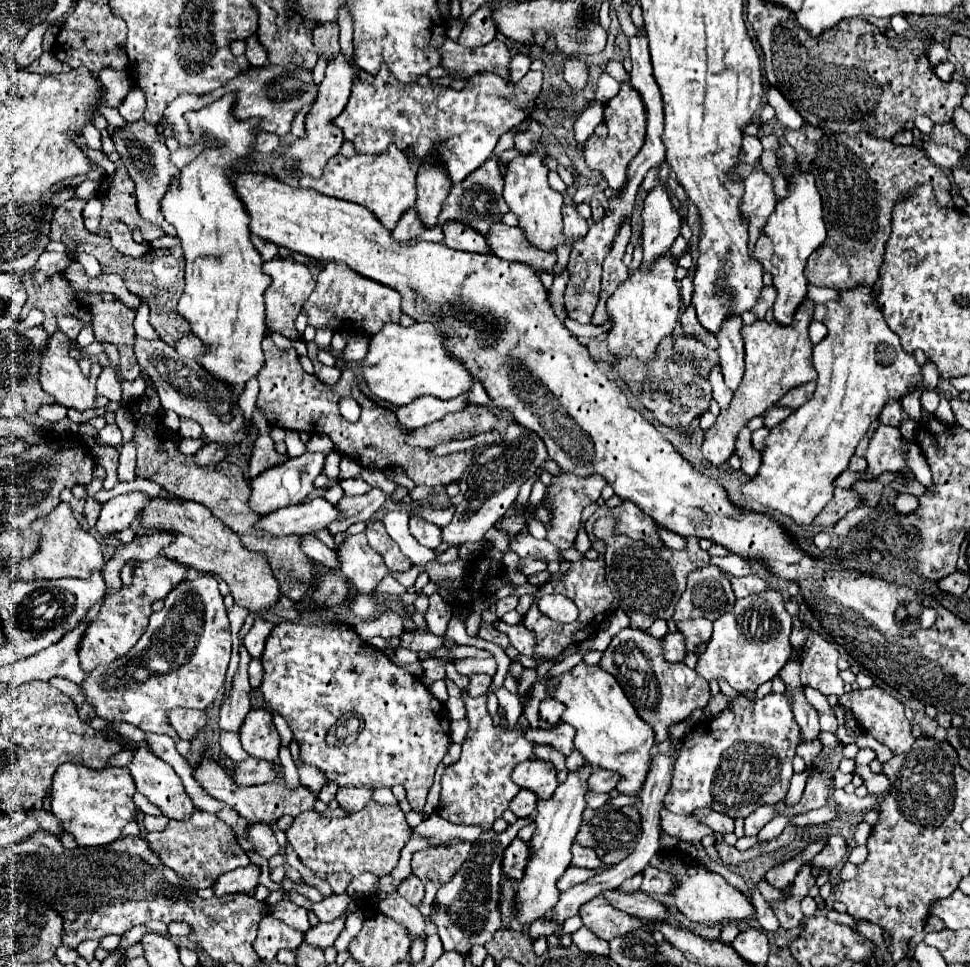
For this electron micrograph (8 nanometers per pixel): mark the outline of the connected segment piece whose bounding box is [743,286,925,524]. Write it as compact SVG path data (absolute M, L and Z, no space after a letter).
M861 286L851 292L841 292L839 304L837 302L825 304L827 306L825 326L829 332L819 344L815 344L811 356L811 364L819 374L817 390L809 402L805 402L779 426L771 428L771 434L765 440L765 448L761 450L763 454L761 468L757 476L743 486L745 496L791 516L799 524L811 524L817 518L817 514L827 506L827 502L833 498L835 480L839 478L841 472L847 470L861 436L867 432L871 422L877 420L887 398L901 398L913 386L921 386L921 390L925 390L921 382L919 364L913 358L913 354L907 354L903 350L899 338L887 326L877 306L877 294L879 294L877 286L873 288Z

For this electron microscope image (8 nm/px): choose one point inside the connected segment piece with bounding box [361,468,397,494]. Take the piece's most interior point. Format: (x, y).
(371, 477)

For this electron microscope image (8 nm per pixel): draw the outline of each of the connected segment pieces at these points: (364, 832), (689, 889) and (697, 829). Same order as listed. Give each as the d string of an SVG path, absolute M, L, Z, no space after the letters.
M371 798L363 810L349 818L327 818L317 810L307 810L295 818L285 834L299 860L311 868L317 878L325 880L333 872L349 872L351 876L371 872L379 878L391 874L403 846L411 838L411 832L413 828L407 824L405 812L399 804L385 806Z
M657 854L653 860L651 860L651 866L655 868L663 868L665 872L669 874L675 874L675 880L679 882L679 886L675 888L675 904L677 908L691 920L691 922L699 922L699 924L707 924L707 926L713 926L713 924L723 924L723 922L739 922L739 920L751 920L755 916L755 908L753 904L747 900L745 894L741 894L737 888L733 888L731 884L727 884L723 880L723 876L719 874L711 874L711 872L705 872L703 868L697 868L697 866L691 866L691 858L683 856L683 854L673 854L673 858L669 860L667 856L663 854Z
M667 808L661 810L661 826L669 836L675 836L677 840L687 840L693 842L695 846L701 844L703 836L711 834L709 826L701 824L693 814L691 816L677 816L667 812Z

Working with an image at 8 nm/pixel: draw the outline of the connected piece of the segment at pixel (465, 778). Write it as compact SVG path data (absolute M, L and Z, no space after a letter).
M463 692L469 732L463 742L461 758L455 764L449 764L441 776L439 814L453 824L475 824L481 826L481 830L491 830L493 822L503 816L509 802L519 792L519 786L511 780L511 772L519 762L533 756L533 744L529 744L523 736L527 720L521 722L519 732L495 726L487 712L485 698L487 696L471 698L467 692Z

